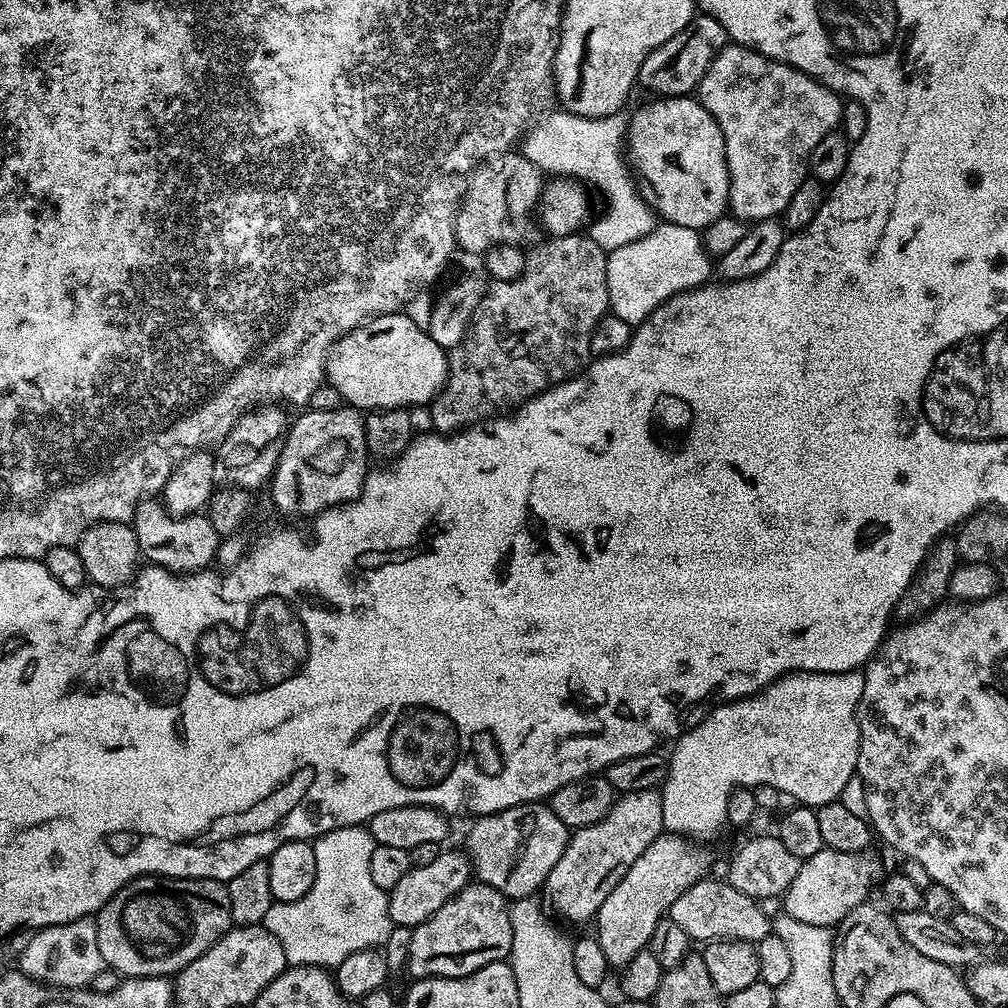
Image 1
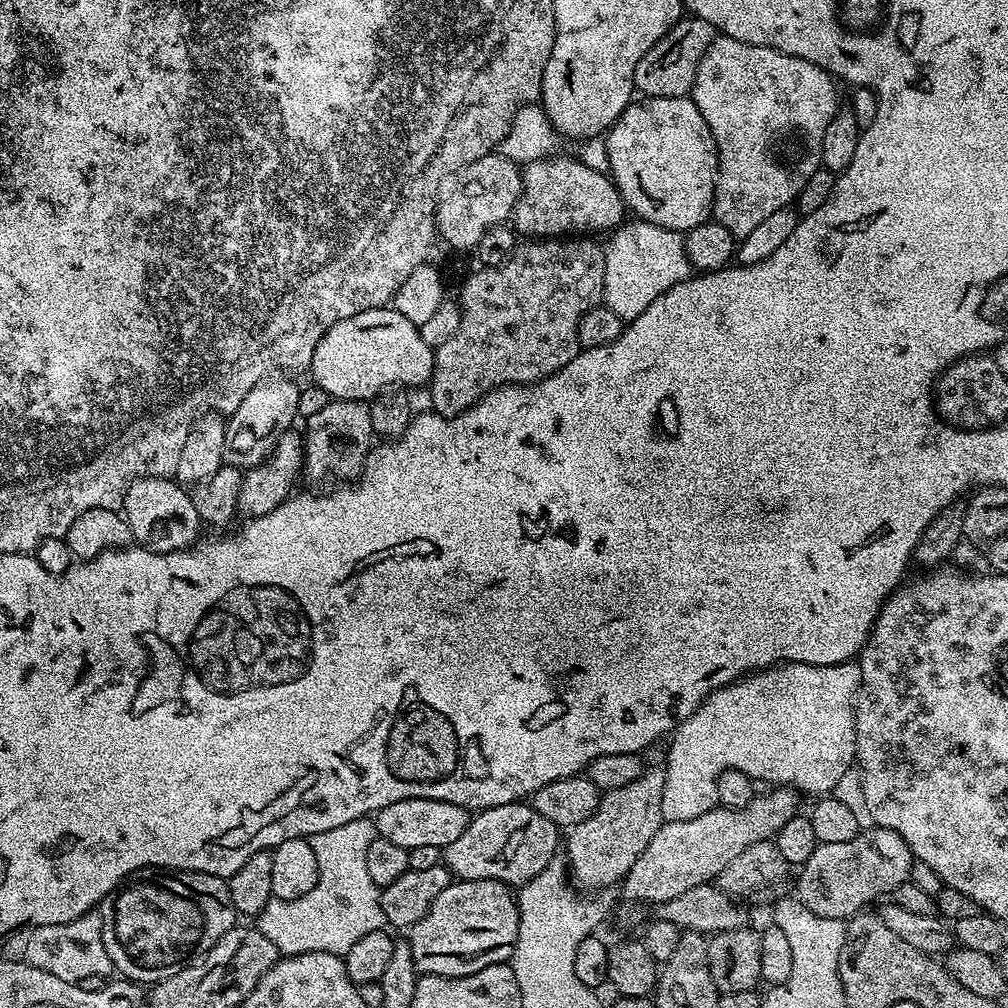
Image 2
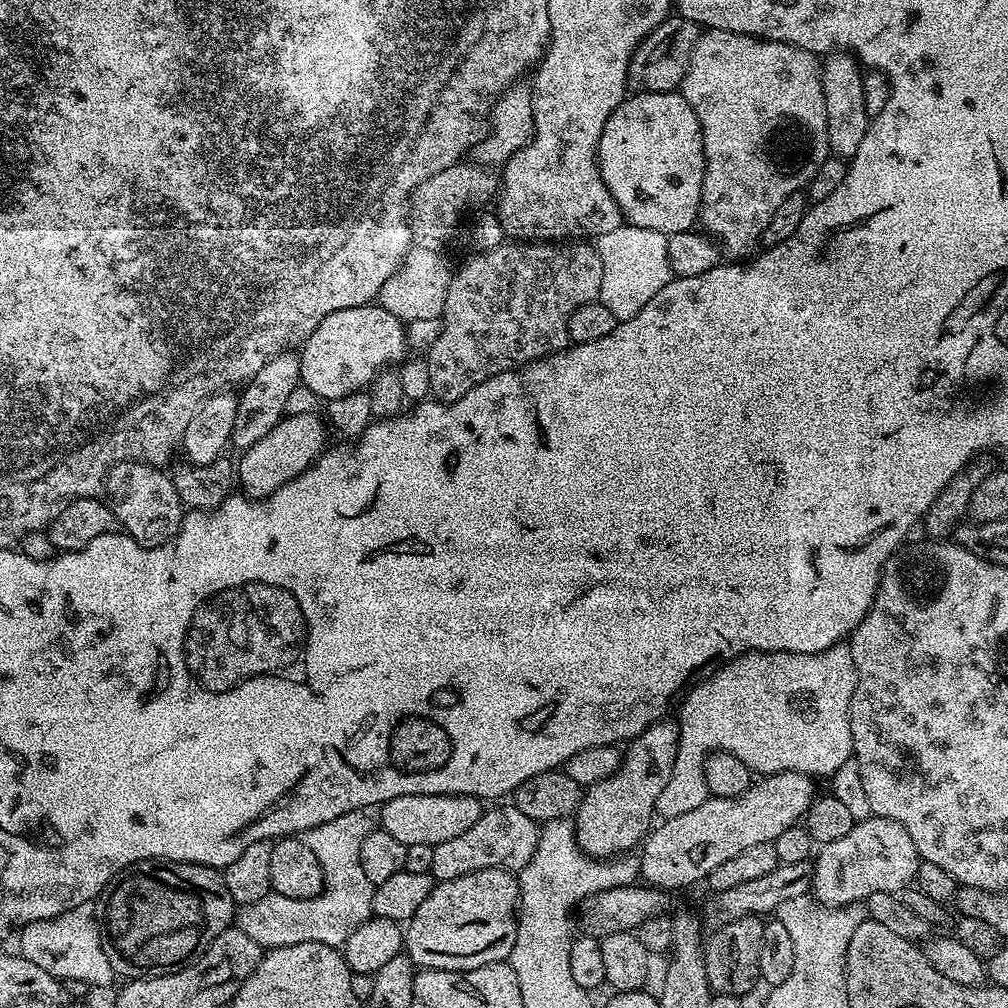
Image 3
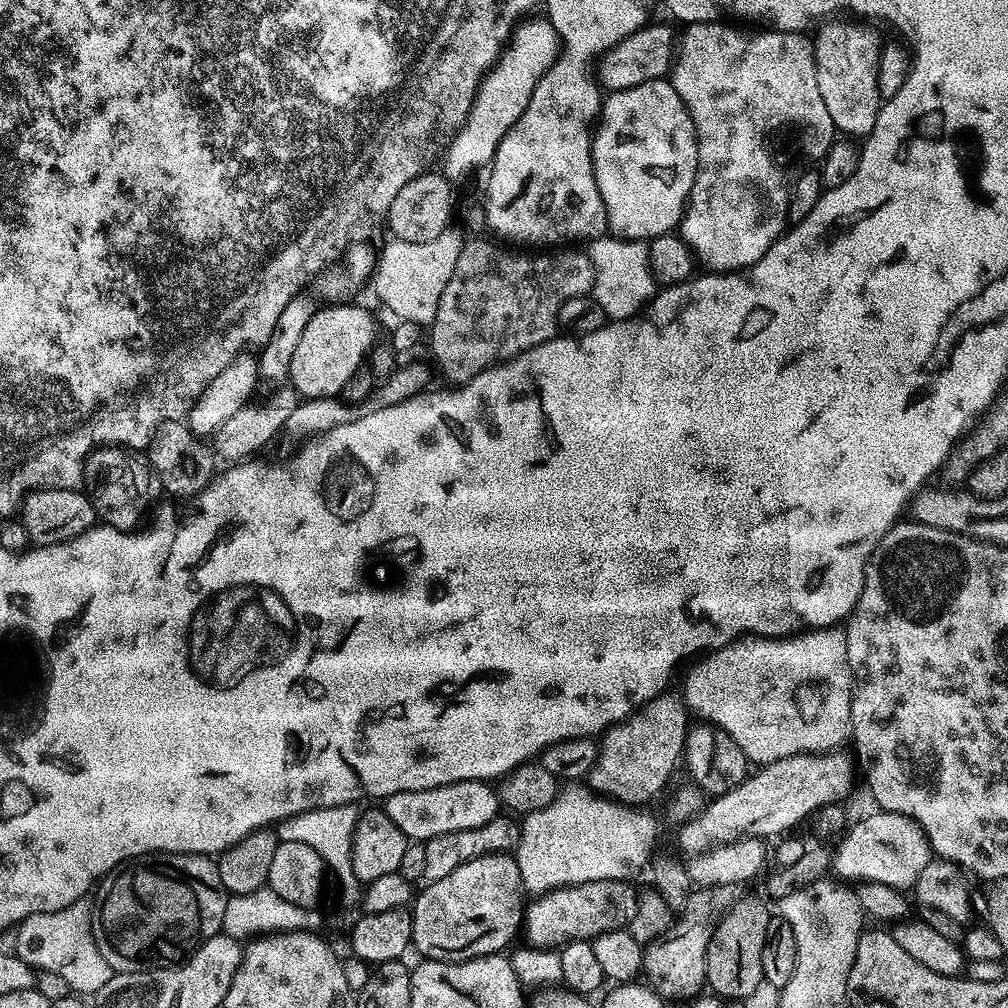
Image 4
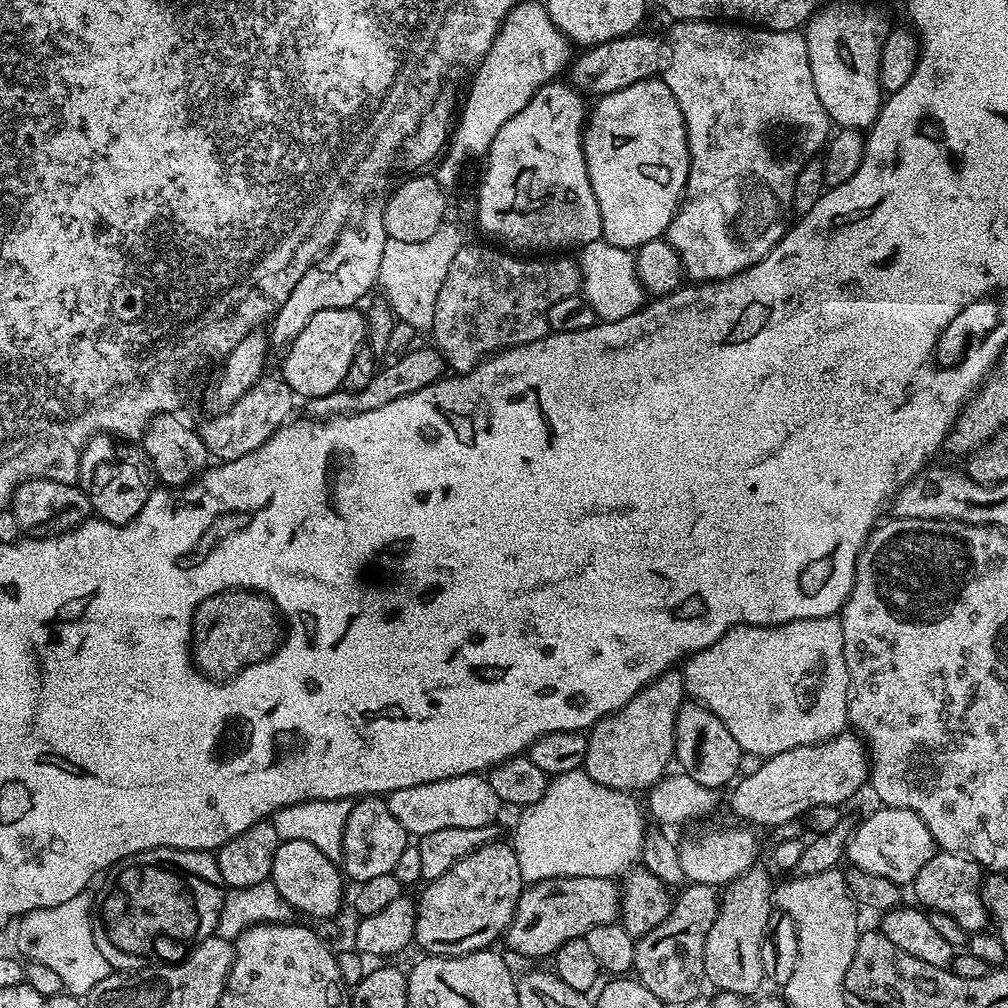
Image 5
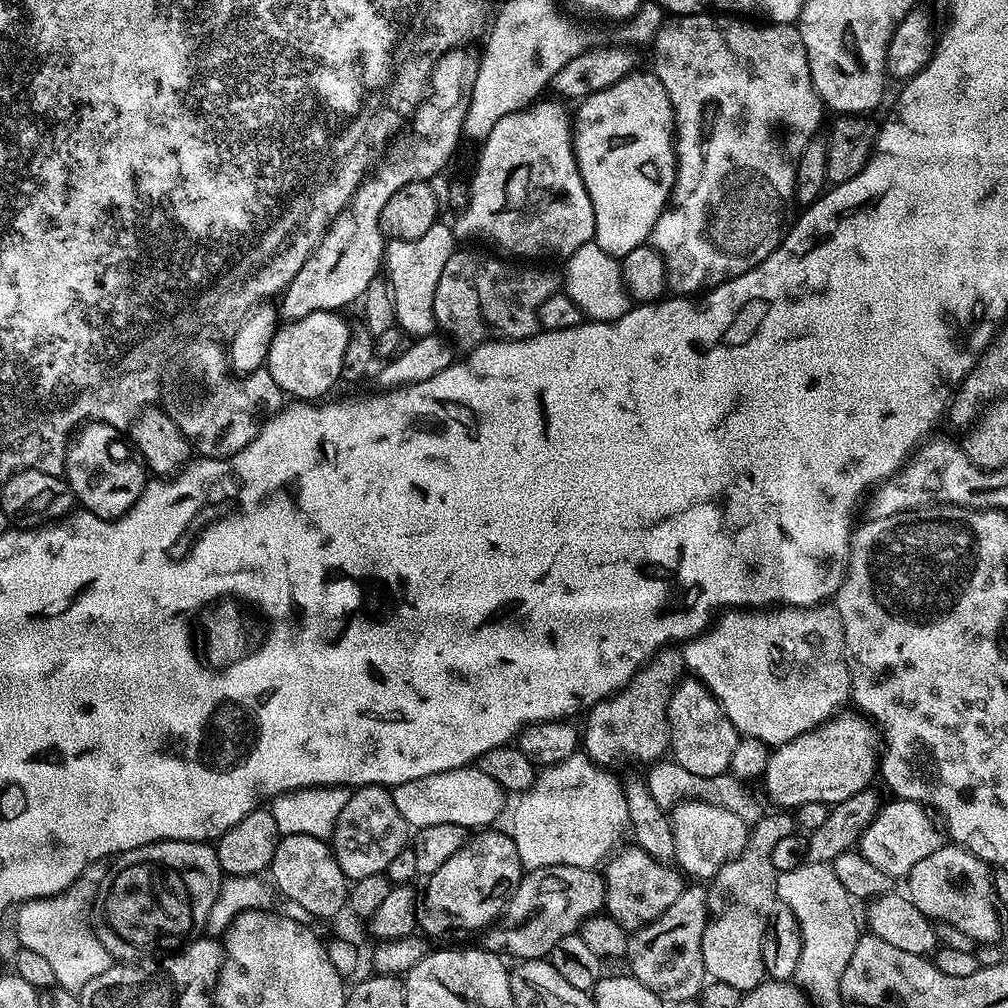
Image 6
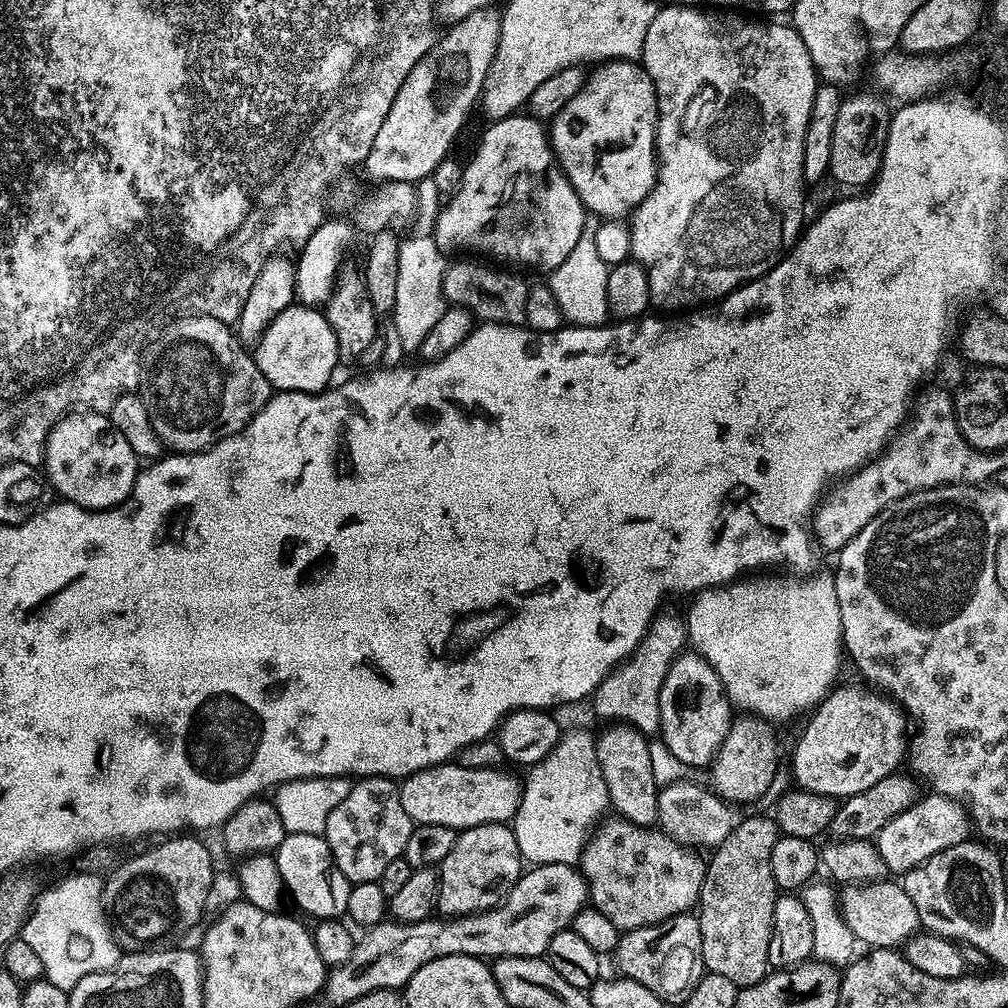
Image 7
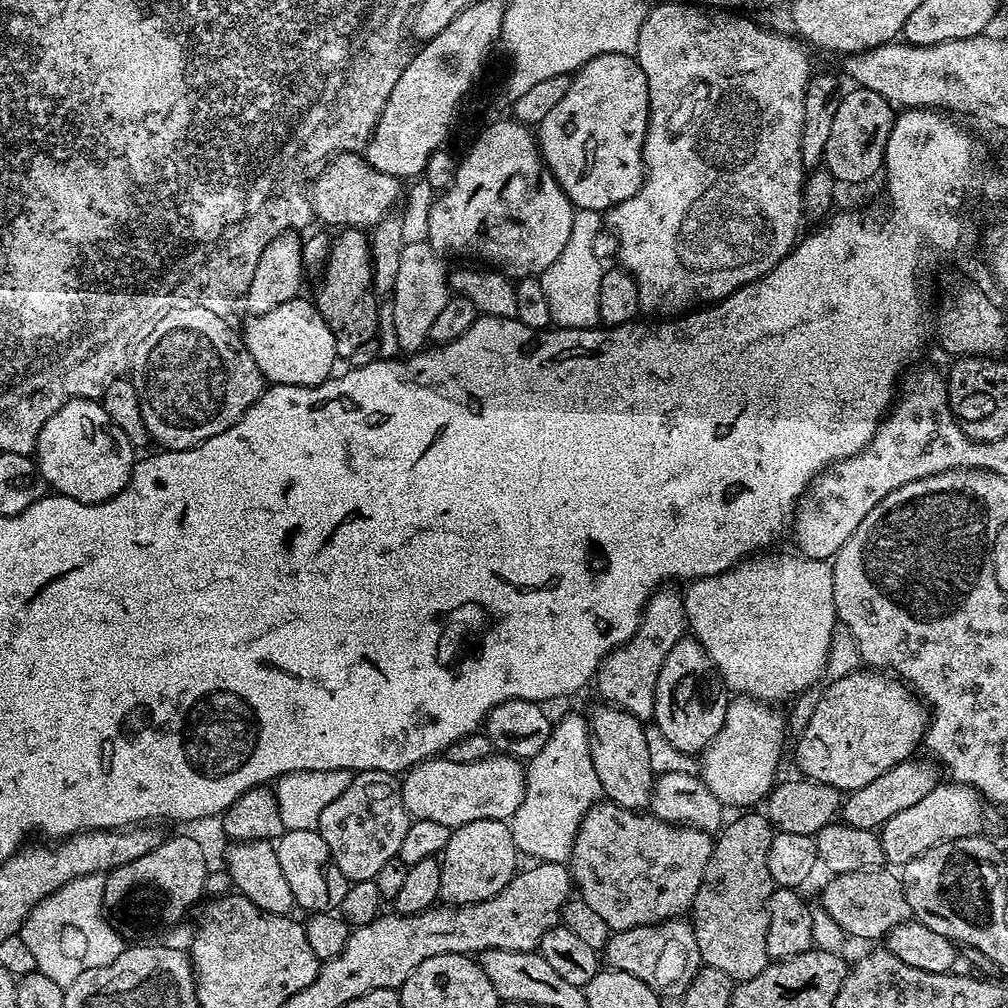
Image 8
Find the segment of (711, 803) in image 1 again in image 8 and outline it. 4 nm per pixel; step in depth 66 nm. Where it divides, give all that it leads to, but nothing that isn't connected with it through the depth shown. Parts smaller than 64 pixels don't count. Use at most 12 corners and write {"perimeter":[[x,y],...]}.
{"perimeter":[[753,554],[691,581],[684,615],[733,693],[821,682],[828,560]]}

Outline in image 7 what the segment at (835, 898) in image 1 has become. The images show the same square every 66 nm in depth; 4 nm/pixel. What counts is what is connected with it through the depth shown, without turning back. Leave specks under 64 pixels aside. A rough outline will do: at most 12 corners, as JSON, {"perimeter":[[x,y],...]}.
{"perimeter":[[928,794],[874,837],[889,873],[969,839],[960,805]]}

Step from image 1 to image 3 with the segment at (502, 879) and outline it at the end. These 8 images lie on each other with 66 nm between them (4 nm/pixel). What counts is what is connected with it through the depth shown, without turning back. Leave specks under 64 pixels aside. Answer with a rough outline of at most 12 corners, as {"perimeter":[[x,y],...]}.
{"perimeter":[[515,806],[485,810],[458,838],[432,845],[437,881],[474,870],[516,874],[541,825]]}

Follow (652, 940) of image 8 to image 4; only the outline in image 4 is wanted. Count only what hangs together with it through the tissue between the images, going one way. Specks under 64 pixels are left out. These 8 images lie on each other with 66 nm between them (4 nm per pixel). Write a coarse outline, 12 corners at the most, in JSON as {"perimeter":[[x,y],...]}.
{"perimeter":[[741,885],[697,887],[644,948],[657,992],[701,995],[708,943]]}

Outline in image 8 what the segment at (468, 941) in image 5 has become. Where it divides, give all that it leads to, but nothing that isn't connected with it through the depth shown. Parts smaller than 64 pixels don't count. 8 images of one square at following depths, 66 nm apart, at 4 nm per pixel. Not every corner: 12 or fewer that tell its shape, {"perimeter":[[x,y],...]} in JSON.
{"perimeter":[[509,821],[452,829],[440,900],[494,898],[516,875]]}

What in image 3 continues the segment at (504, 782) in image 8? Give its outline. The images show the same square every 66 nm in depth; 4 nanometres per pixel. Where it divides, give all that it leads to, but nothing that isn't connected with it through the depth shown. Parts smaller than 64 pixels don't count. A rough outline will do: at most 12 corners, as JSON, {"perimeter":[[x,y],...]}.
{"perimeter":[[406,794],[379,805],[379,827],[403,844],[466,834],[477,796]]}

